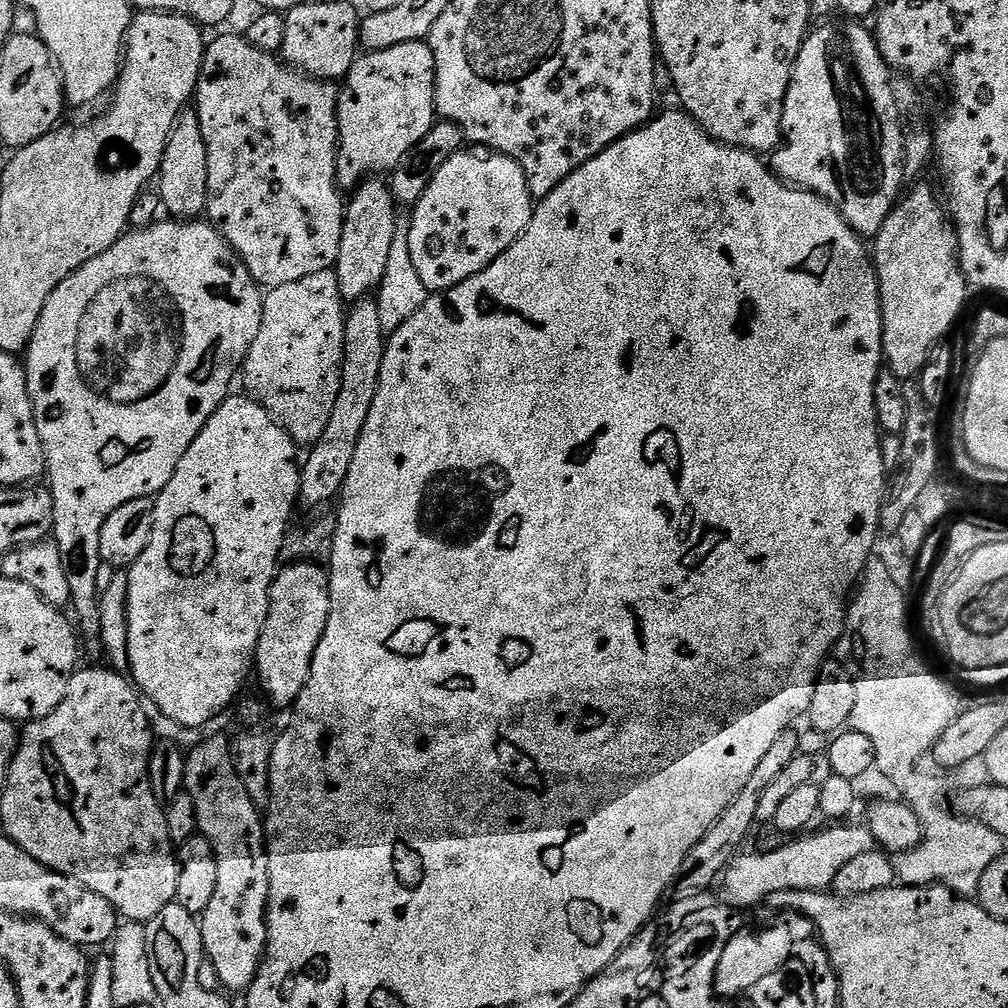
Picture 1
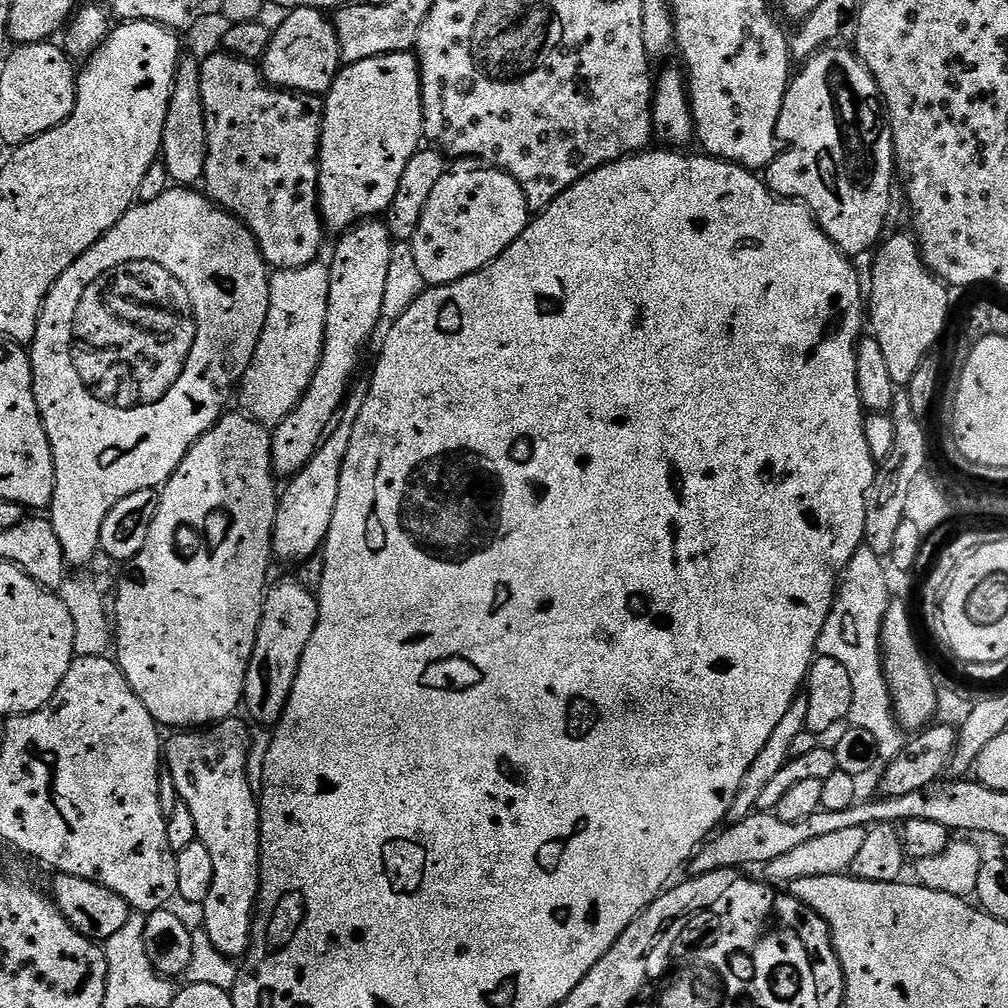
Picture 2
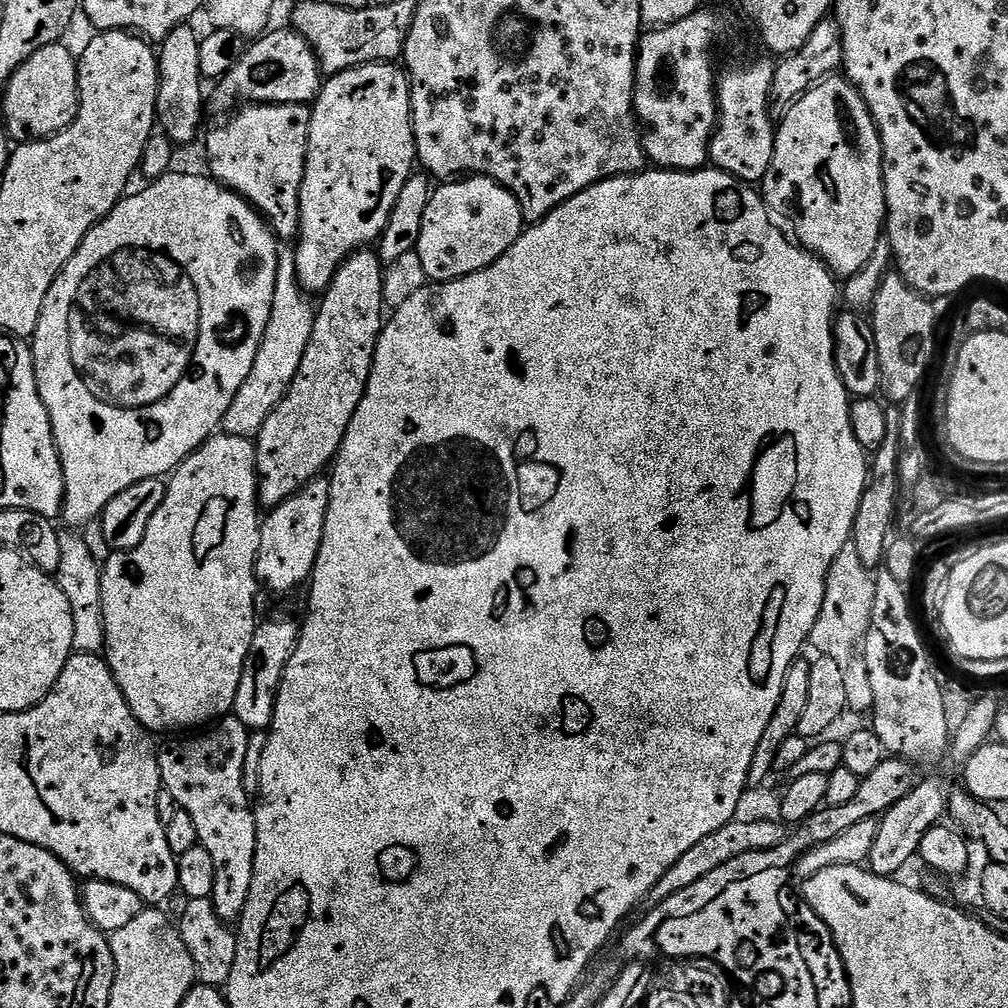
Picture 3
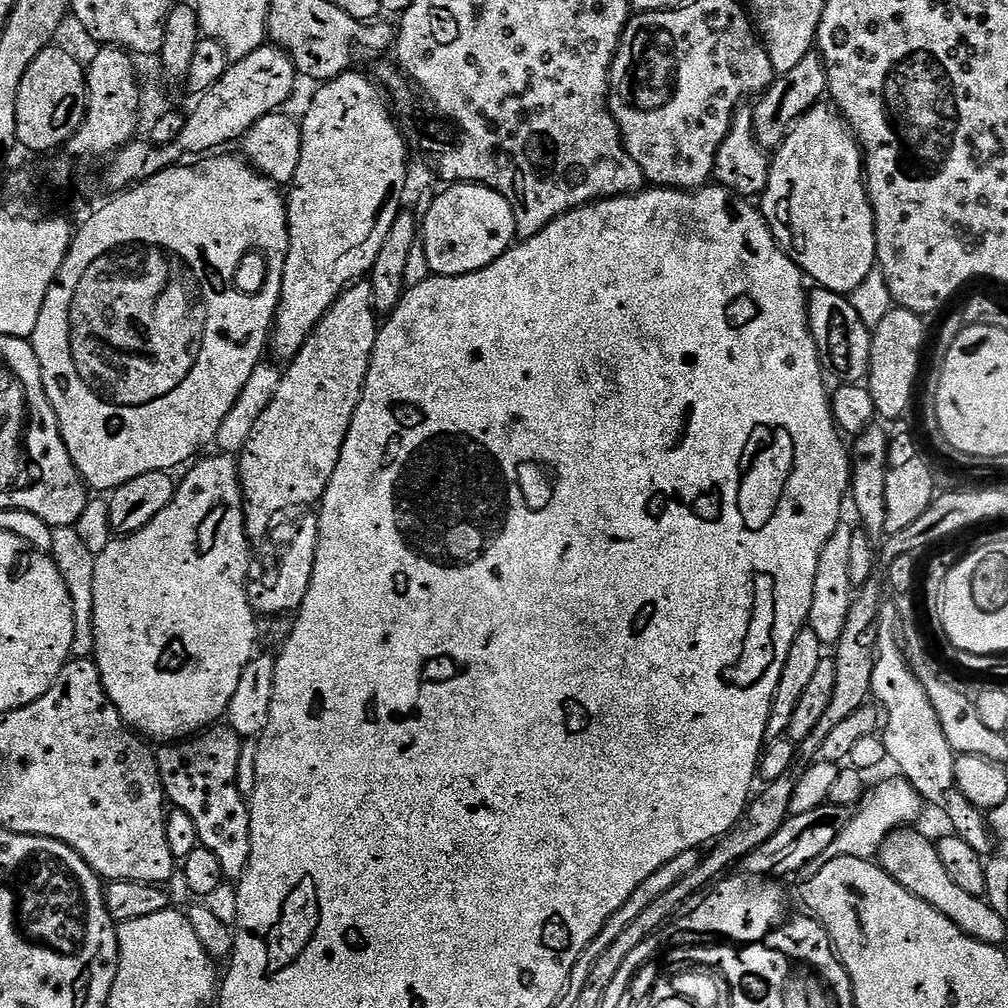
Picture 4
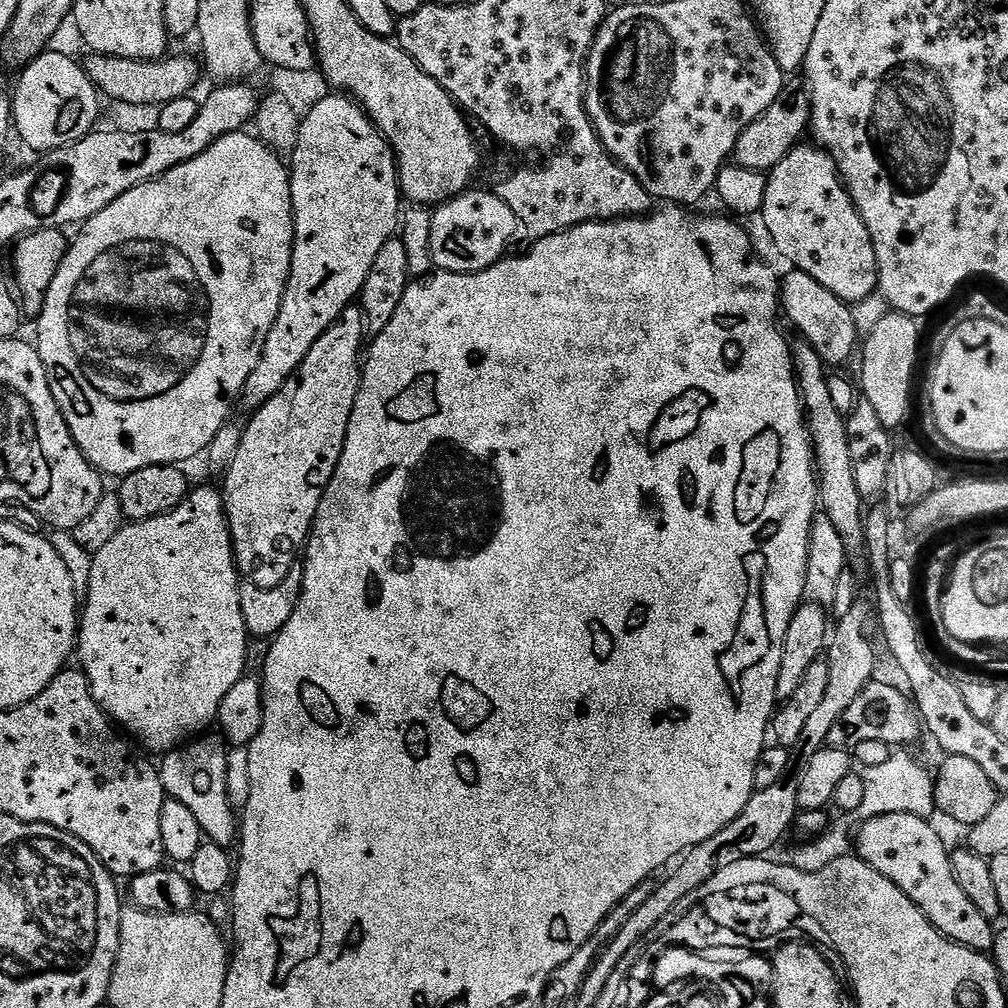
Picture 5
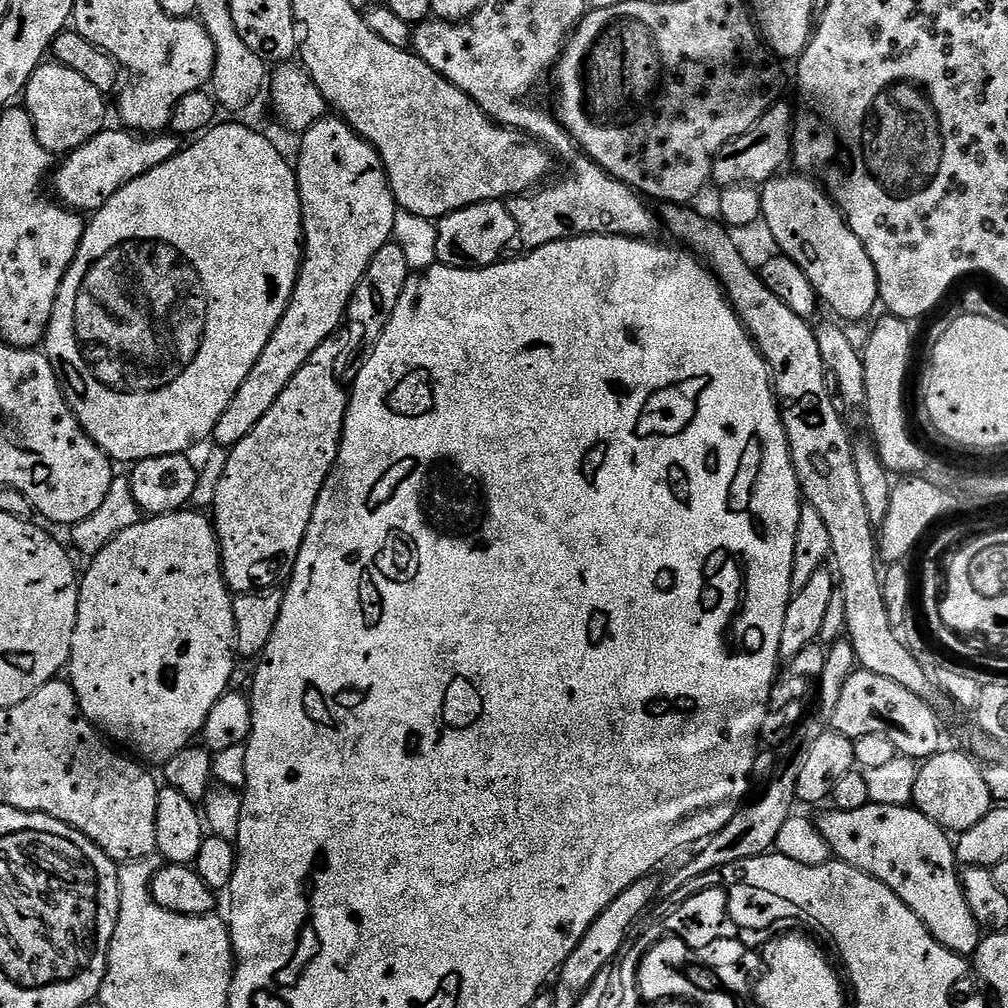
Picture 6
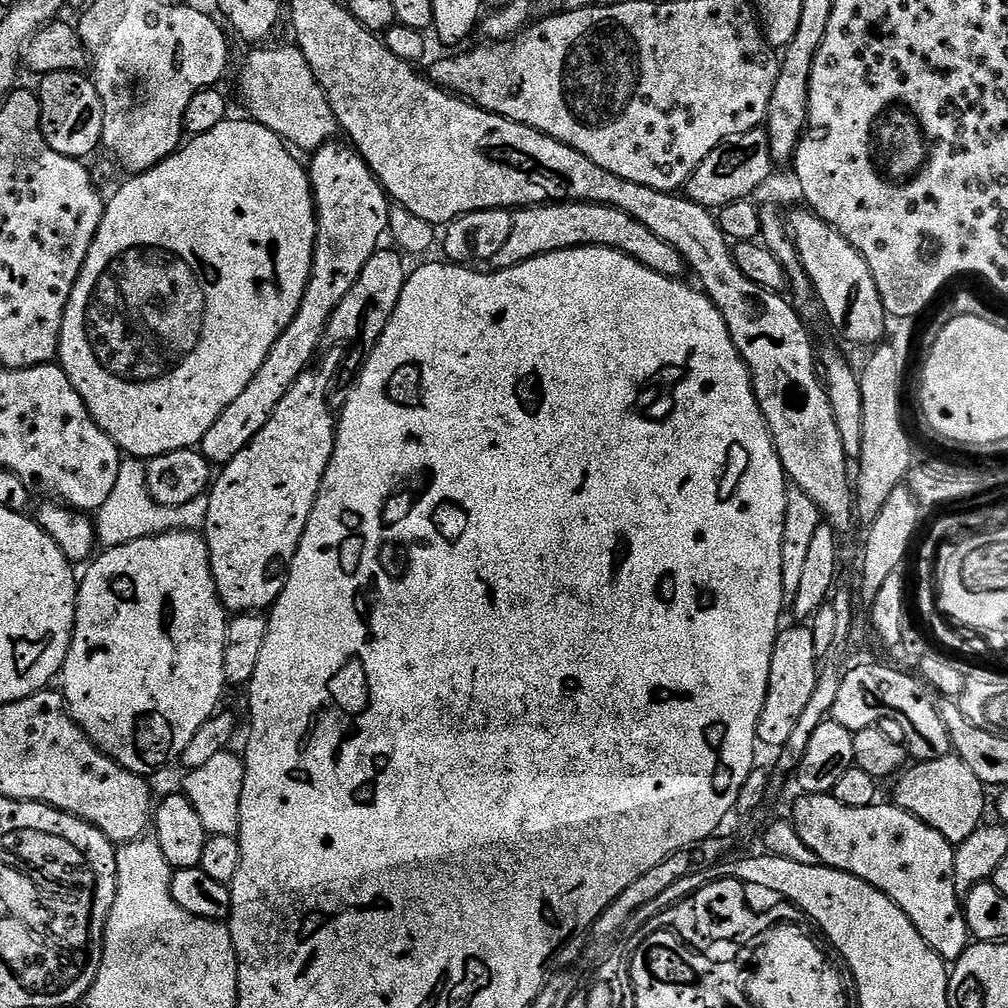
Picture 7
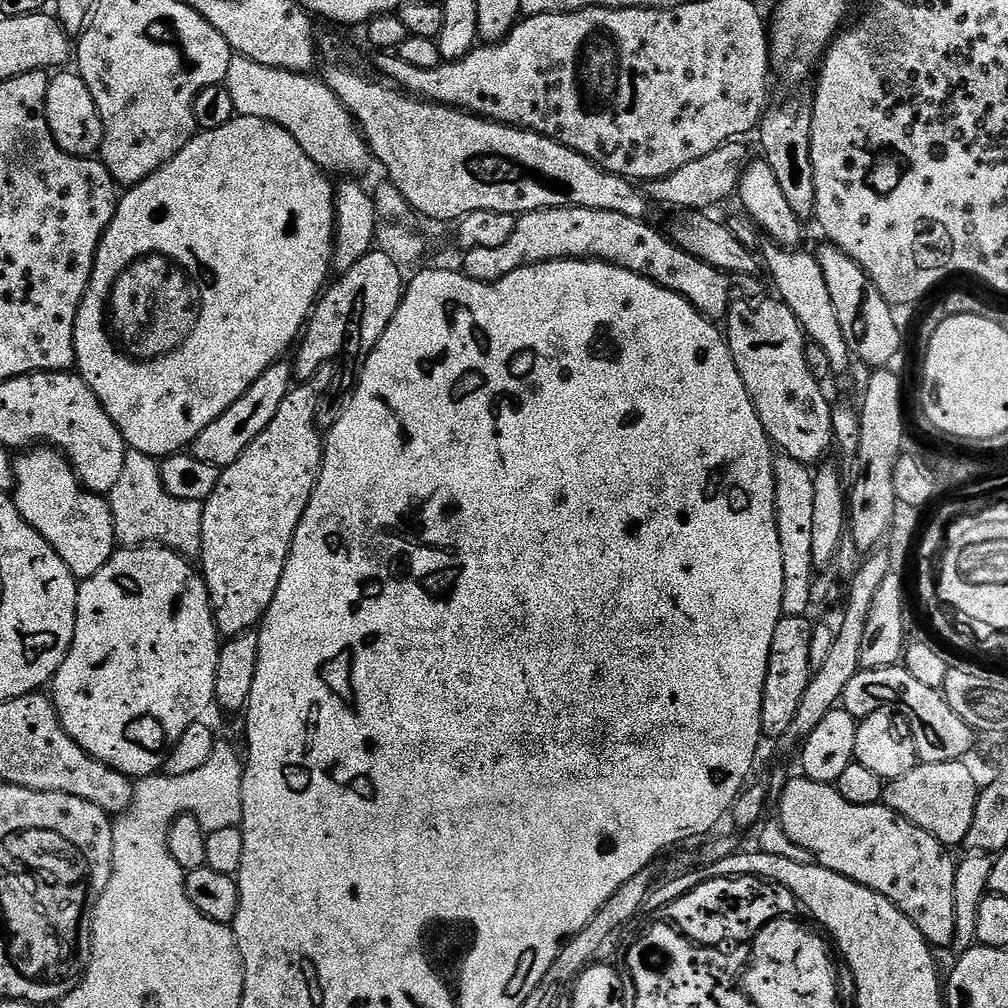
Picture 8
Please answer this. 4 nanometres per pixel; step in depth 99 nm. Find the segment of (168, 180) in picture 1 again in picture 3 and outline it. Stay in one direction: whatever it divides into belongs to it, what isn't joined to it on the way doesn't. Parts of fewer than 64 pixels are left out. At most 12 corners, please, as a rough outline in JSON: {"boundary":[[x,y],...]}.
{"boundary":[[200,39],[159,41],[159,131],[192,144],[206,112]]}

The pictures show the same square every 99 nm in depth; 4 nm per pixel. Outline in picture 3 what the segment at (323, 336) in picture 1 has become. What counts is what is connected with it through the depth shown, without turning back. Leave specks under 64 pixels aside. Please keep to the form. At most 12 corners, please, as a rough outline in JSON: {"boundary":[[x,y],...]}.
{"boundary":[[281,247],[274,306],[223,435],[256,437],[302,366],[316,308]]}

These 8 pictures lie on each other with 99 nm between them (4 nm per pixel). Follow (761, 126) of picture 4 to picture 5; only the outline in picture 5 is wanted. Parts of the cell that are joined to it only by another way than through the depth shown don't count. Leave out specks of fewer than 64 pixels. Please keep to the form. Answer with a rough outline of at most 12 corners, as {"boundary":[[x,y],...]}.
{"boundary":[[785,83],[738,138],[735,163],[769,173],[809,131],[807,83]]}

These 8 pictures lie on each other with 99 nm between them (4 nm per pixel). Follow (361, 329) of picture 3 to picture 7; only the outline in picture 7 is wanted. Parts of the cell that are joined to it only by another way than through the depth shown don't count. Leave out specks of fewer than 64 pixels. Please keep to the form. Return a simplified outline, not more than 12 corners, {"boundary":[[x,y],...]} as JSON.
{"boundary":[[303,372],[219,469],[202,536],[220,602],[284,588],[334,450]]}

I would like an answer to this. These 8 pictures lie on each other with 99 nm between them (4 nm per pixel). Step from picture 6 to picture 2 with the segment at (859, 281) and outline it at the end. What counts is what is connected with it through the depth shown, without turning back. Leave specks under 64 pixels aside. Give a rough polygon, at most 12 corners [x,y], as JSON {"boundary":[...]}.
{"boundary":[[829,46],[791,77],[769,192],[841,252],[881,243],[896,147],[874,74]]}

